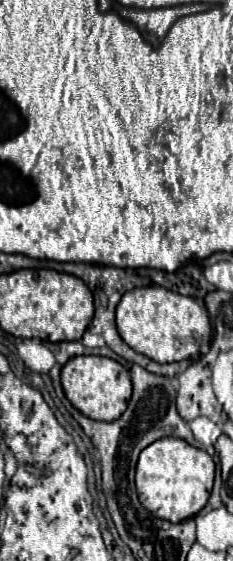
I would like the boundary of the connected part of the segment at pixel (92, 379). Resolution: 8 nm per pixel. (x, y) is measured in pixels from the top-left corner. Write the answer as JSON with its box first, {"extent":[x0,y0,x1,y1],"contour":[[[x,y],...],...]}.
{"extent":[61,356,131,422],"contour":[[[75,356],[61,370],[61,384],[67,400],[87,418],[115,422],[131,400],[131,378],[129,372],[115,360],[103,356]]]}

